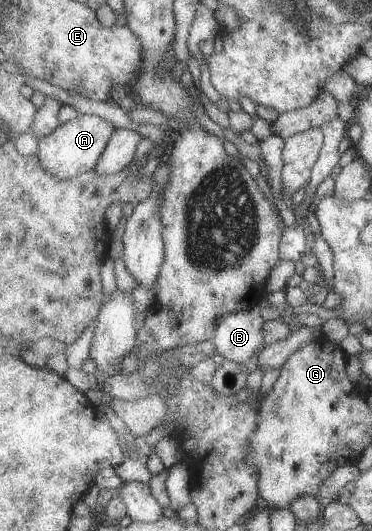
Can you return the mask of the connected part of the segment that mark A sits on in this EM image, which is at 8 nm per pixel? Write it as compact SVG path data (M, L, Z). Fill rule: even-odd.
M82 113L80 118L59 124L53 133L40 138L38 157L42 159L42 165L46 165L46 171L62 179L71 179L82 173L93 172L108 143L117 133L118 129L110 121L96 114Z

